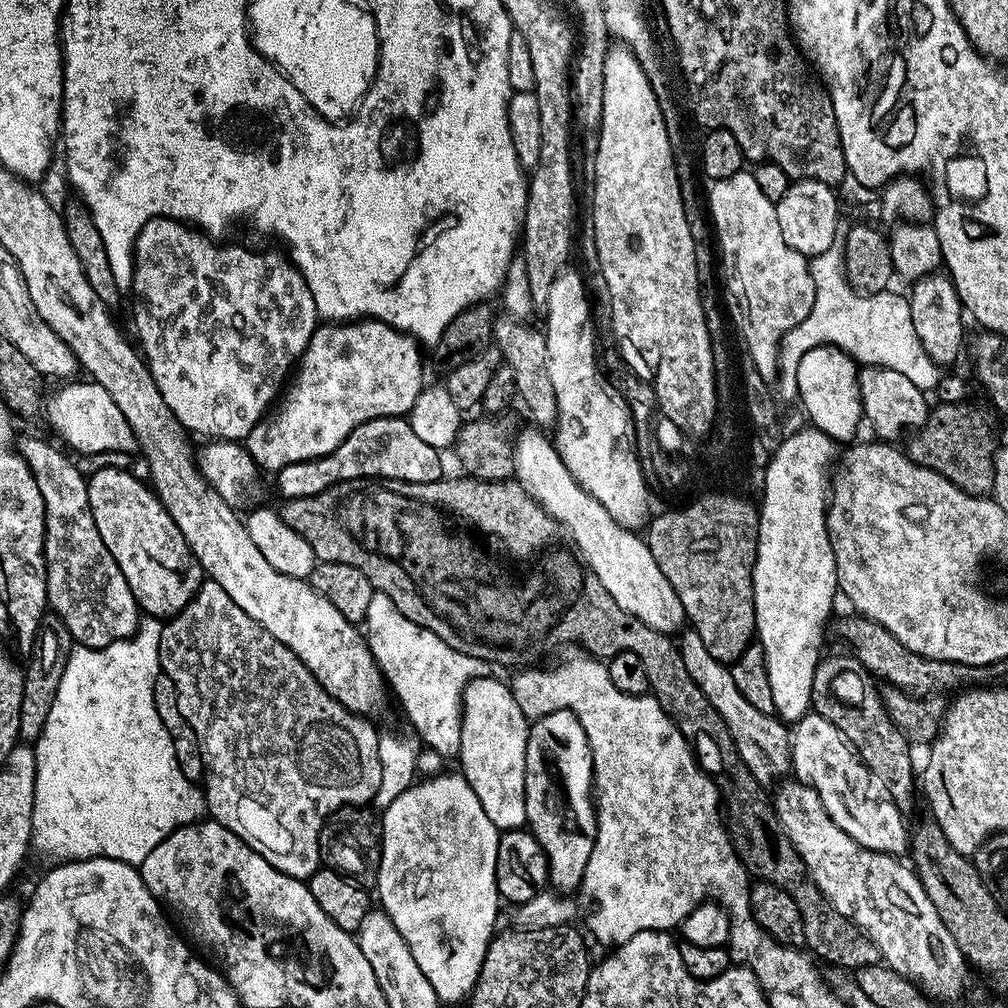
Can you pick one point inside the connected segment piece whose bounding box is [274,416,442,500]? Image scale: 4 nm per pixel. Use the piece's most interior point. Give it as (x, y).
(387, 448)

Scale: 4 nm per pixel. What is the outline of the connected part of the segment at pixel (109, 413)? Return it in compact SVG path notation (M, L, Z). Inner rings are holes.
M68 382L63 385L64 388L52 401L47 401L46 416L48 412L48 420L52 423L52 428L73 448L76 452L81 452L84 456L96 456L99 452L136 452L138 445L136 436L130 430L130 422L120 414L118 410L118 402L114 402L114 398L110 398L110 394L106 394L106 390L102 385L95 382L87 382L88 384L72 384L76 382Z

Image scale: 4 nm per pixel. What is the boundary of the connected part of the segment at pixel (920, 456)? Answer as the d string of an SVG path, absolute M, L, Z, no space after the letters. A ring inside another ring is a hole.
M972 402L937 403L928 413L928 421L909 440L912 441L906 447L908 459L942 474L963 492L972 496L988 496L995 489L996 432L992 429L991 418L982 409L975 408Z

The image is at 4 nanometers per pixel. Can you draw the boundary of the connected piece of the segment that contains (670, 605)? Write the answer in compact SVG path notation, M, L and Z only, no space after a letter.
M521 431L514 440L515 479L566 529L567 535L568 532L572 535L571 543L578 549L583 563L598 574L598 582L610 590L610 598L614 598L622 610L634 614L634 618L646 622L646 626L654 630L679 633L686 624L682 602L678 602L674 586L666 582L666 574L658 570L658 562L654 562L654 554L650 554L647 539L640 537L639 540L635 531L614 522L606 506L594 499L573 478L570 470L566 470L555 443L549 437L547 440L543 431L531 431Z

